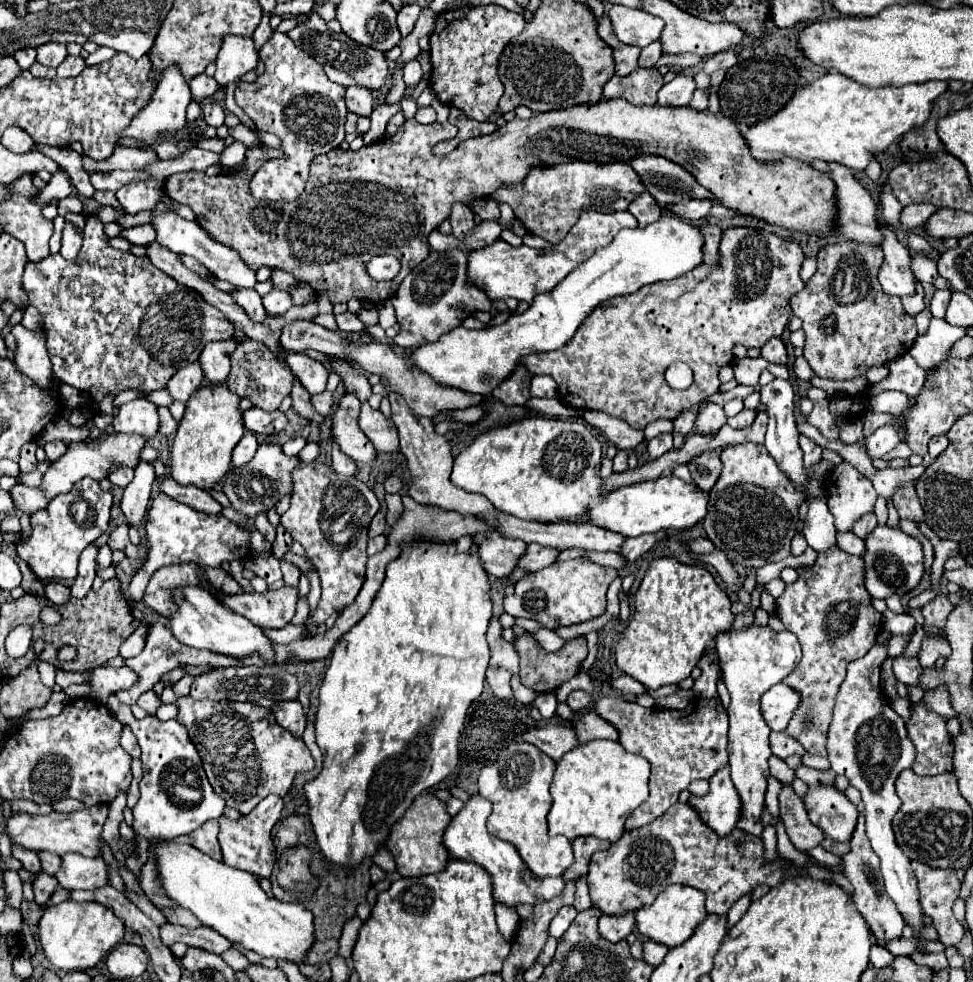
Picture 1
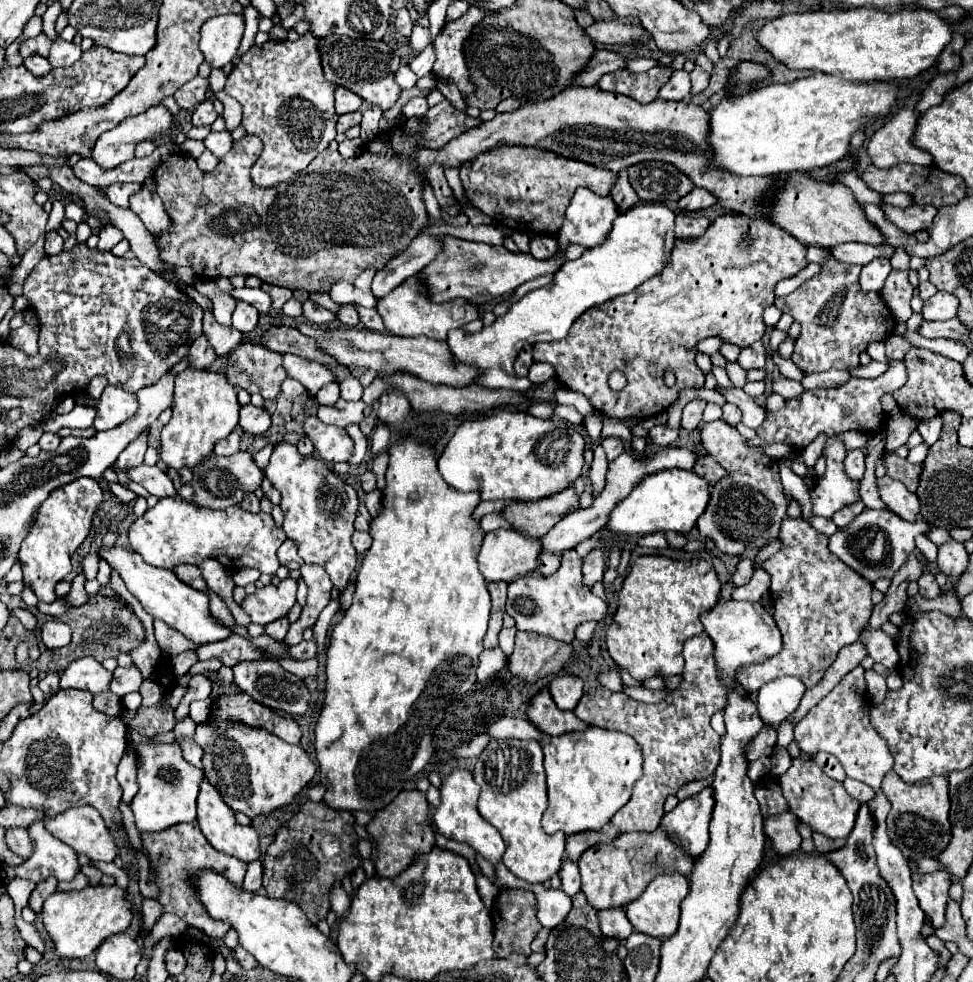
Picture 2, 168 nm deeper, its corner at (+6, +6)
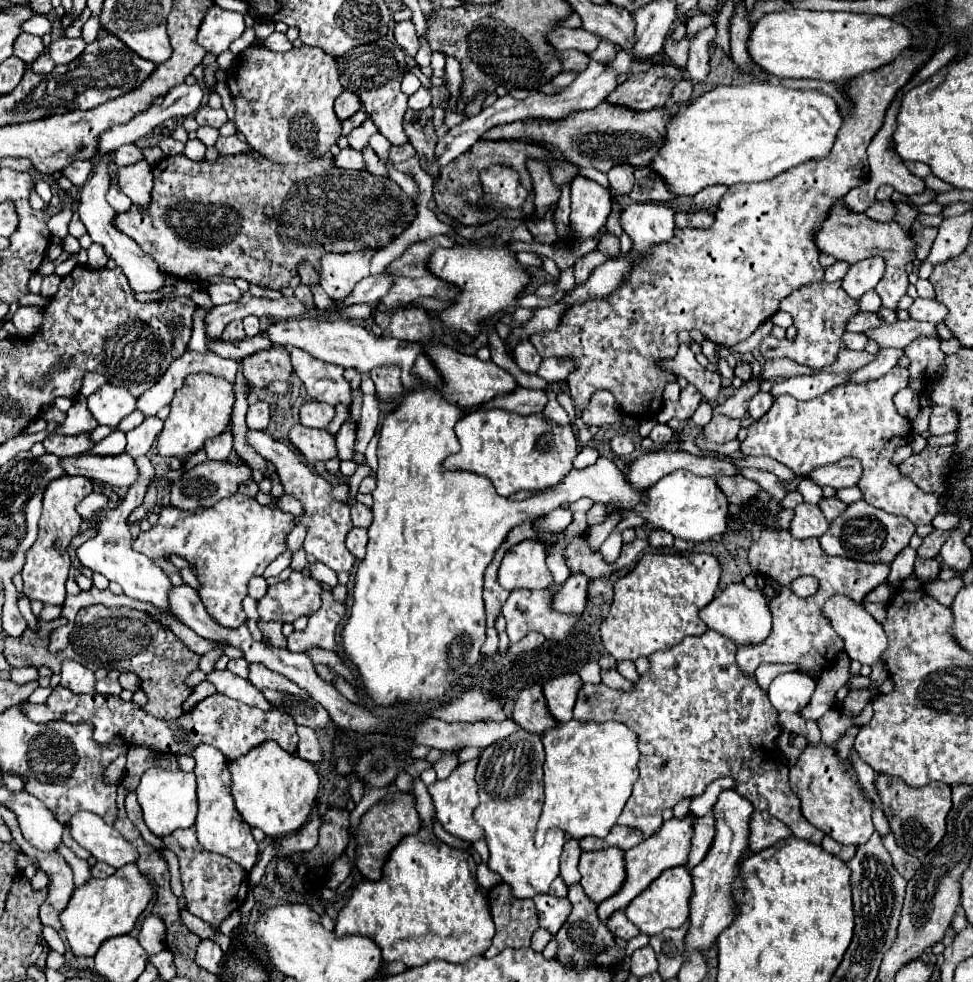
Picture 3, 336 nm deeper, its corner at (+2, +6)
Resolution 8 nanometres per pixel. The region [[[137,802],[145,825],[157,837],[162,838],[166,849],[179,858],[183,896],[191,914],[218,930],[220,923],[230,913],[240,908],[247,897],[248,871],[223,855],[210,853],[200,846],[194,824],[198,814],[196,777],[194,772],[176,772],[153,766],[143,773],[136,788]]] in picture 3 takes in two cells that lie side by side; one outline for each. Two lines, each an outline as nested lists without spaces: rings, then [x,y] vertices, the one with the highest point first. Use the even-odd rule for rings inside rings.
[[[153,766],[143,773],[136,788],[137,802],[142,811],[145,825],[157,837],[171,835],[176,829],[194,827],[198,814],[198,798],[196,793],[196,777],[194,772],[176,772]]]
[[[196,828],[176,829],[171,835],[162,837],[166,849],[173,851],[179,858],[183,896],[187,900],[186,908],[191,914],[218,930],[220,923],[230,913],[240,908],[247,897],[248,871],[223,855],[210,853],[200,846]]]

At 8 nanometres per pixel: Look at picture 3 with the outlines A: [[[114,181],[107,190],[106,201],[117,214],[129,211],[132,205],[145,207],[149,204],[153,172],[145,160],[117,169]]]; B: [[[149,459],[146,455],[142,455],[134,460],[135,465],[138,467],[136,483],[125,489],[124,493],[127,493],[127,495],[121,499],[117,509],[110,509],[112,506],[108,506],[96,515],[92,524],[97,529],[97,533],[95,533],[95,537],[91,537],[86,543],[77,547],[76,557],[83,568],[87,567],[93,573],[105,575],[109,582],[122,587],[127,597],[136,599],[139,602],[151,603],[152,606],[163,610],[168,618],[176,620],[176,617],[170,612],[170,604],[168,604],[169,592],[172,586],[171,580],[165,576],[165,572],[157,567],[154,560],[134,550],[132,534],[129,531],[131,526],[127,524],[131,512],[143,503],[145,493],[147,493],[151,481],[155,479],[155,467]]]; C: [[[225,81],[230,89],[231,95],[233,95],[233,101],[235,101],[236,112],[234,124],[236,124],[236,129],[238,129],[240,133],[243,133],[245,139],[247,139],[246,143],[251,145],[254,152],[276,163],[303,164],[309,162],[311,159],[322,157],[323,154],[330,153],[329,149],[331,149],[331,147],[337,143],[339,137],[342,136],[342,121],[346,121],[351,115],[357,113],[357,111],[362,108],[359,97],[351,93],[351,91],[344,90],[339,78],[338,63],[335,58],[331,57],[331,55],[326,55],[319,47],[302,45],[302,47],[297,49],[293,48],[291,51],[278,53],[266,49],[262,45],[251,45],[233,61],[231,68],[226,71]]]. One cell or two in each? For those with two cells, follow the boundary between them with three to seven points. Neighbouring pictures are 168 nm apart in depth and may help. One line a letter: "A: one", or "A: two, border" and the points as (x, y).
A: two, border (115, 182), (123, 193), (132, 204)
B: one
C: two, border (343, 89), (333, 104), (336, 117), (341, 122)

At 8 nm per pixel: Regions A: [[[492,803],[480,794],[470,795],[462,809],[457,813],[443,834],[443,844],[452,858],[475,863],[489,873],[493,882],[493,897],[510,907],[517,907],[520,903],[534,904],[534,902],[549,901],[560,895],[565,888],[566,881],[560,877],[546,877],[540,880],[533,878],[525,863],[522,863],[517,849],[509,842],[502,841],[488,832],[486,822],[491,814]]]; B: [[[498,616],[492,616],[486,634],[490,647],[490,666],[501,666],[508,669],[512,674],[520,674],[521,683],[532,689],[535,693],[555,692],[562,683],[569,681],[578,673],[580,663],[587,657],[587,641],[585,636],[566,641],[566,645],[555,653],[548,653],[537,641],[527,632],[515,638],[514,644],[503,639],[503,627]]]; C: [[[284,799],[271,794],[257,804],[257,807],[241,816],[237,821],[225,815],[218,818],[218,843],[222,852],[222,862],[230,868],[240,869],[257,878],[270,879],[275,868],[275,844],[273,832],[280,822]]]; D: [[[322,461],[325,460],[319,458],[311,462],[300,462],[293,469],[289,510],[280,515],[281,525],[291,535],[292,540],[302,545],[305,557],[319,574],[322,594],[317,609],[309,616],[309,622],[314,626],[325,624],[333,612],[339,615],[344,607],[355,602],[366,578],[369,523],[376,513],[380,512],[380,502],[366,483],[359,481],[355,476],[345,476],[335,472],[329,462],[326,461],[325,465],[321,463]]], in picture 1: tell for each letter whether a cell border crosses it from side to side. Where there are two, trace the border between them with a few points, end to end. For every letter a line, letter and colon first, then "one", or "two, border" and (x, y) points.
A: one
B: two, border (514, 644), (513, 647), (519, 658), (520, 673)
C: one
D: one

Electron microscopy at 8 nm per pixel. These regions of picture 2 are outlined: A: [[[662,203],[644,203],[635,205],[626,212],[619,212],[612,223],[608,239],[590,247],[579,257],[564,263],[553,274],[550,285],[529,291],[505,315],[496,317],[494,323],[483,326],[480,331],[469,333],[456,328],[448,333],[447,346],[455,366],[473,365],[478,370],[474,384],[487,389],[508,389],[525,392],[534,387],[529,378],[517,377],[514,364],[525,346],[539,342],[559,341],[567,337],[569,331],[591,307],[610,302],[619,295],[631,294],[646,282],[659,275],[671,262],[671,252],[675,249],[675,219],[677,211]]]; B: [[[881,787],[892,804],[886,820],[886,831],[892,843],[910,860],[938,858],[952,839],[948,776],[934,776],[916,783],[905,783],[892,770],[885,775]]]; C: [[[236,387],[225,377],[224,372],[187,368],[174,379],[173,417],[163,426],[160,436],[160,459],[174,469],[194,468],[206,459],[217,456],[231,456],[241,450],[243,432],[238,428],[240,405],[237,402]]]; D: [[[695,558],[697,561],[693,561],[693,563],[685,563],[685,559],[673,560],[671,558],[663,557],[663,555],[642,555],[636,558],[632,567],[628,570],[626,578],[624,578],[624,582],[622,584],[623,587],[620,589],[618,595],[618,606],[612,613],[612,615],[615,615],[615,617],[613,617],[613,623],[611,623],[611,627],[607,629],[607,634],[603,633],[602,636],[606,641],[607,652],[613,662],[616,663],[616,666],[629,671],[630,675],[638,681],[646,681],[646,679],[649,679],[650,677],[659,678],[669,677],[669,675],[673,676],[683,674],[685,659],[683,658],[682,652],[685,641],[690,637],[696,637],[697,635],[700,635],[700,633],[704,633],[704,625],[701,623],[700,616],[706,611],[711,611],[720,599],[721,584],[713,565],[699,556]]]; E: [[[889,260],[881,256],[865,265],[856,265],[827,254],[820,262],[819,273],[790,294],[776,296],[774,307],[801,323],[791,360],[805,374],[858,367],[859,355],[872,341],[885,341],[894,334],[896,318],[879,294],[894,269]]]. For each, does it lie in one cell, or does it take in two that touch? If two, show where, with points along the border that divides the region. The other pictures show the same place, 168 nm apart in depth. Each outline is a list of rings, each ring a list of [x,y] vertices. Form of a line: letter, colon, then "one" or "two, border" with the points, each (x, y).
A: one
B: one
C: two, border (237, 428), (214, 445), (213, 453)
D: one
E: two, border (864, 265), (859, 271), (859, 285), (867, 292), (876, 291), (878, 293)

